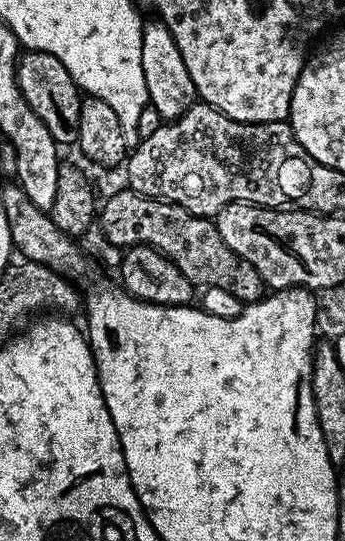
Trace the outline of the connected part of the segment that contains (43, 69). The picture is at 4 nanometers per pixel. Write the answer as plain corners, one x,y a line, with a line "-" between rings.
31,50
23,53
18,59
18,87
32,112
44,120
44,128
48,128
63,147
73,147
80,136
80,108
84,95
72,76
68,76
68,68
48,52

